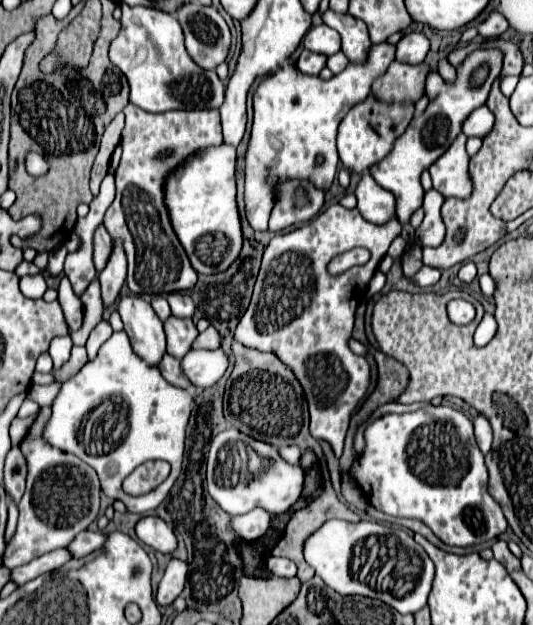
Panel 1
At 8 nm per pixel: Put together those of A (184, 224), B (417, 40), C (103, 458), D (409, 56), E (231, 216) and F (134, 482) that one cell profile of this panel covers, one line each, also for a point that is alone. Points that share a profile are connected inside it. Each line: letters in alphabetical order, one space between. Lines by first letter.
A E
B D
C
F

